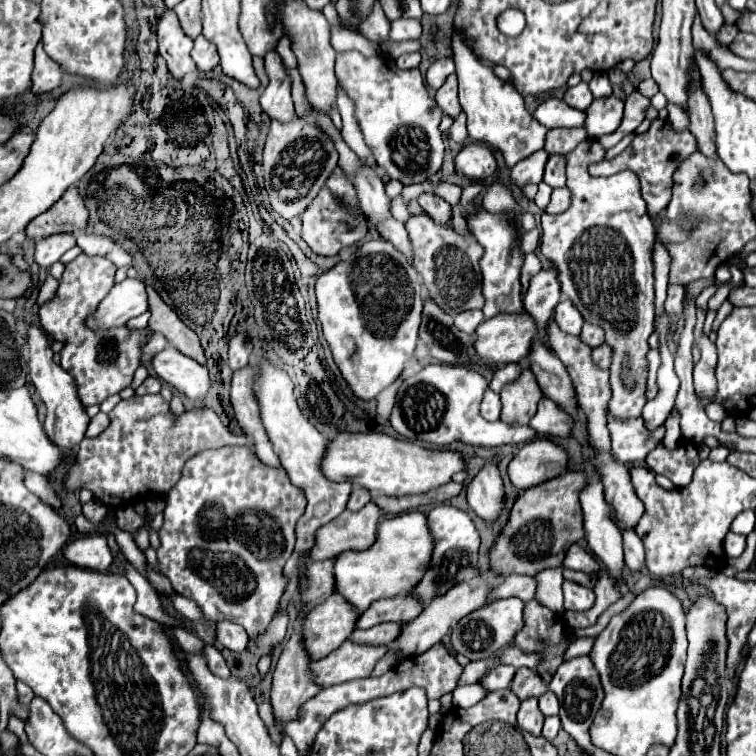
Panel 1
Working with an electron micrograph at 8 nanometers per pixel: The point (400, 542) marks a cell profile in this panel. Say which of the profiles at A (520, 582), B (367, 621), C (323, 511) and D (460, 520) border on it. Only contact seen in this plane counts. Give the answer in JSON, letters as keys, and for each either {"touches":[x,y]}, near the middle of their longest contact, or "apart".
{"A":"apart","B":{"touches":[385,599]},"C":"apart","D":{"touches":[432,554]}}

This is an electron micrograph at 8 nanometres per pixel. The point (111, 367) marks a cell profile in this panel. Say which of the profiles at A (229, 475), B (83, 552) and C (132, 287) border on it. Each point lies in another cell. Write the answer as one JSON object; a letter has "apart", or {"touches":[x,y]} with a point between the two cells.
{"A":"apart","B":"apart","C":{"touches":[95,309]}}

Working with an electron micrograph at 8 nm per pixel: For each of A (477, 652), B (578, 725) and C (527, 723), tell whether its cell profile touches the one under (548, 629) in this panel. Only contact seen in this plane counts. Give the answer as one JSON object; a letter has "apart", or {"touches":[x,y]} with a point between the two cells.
{"A":{"touches":[523,622]},"B":{"touches":[554,672]},"C":"apart"}

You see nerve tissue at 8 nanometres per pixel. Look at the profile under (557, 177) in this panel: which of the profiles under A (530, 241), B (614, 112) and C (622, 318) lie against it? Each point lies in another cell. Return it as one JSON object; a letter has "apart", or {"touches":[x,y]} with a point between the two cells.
{"A":"apart","B":"apart","C":{"touches":[565,170]}}

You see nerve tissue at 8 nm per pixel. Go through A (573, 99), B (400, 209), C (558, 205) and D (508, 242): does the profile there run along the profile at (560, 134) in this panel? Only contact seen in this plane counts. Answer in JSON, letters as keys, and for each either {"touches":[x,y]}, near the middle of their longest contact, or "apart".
{"A":"apart","B":"apart","C":"apart","D":"apart"}

